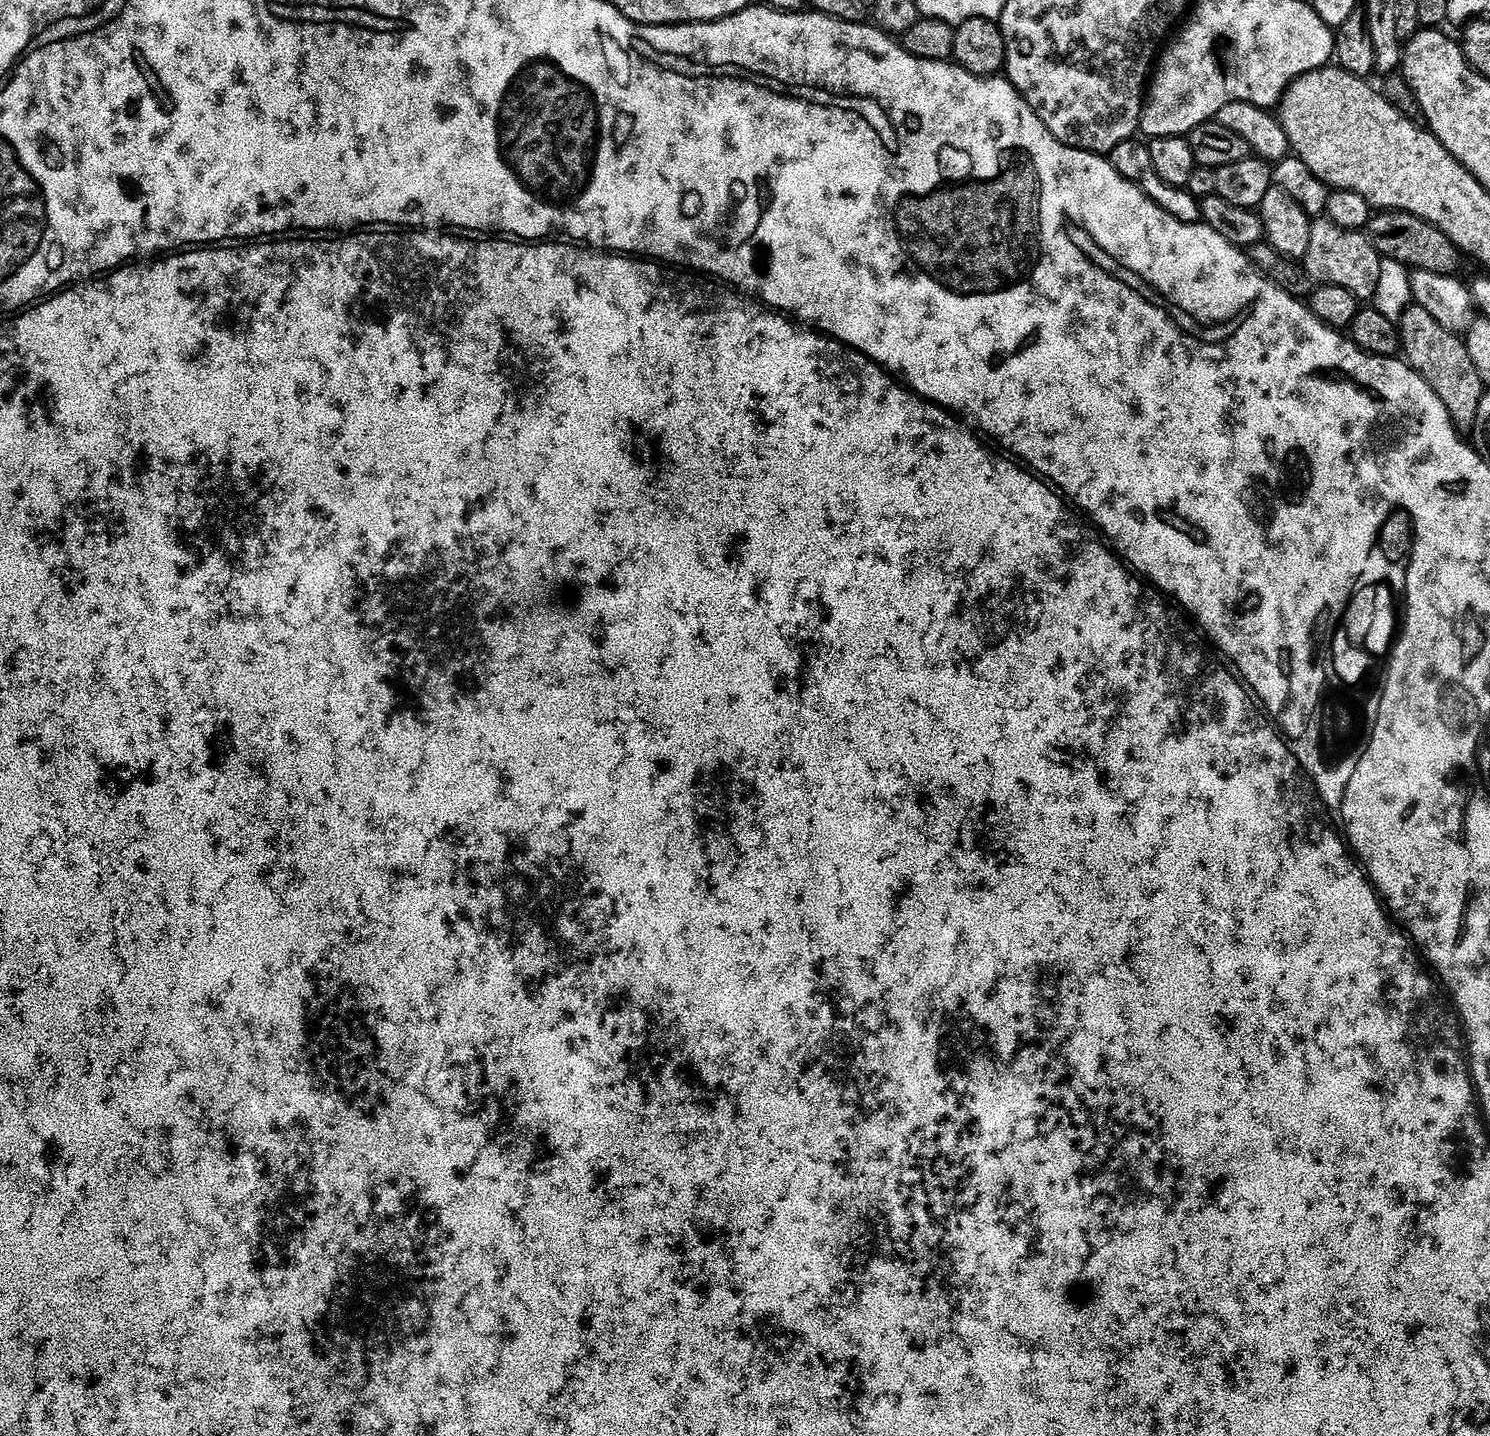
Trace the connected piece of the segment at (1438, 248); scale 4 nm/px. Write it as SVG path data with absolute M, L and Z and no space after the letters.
M1377 211L1367 224L1366 235L1383 259L1394 259L1412 270L1421 268L1447 276L1459 273L1460 260L1462 261L1460 249L1452 245L1450 238L1446 238L1442 230L1409 212Z

